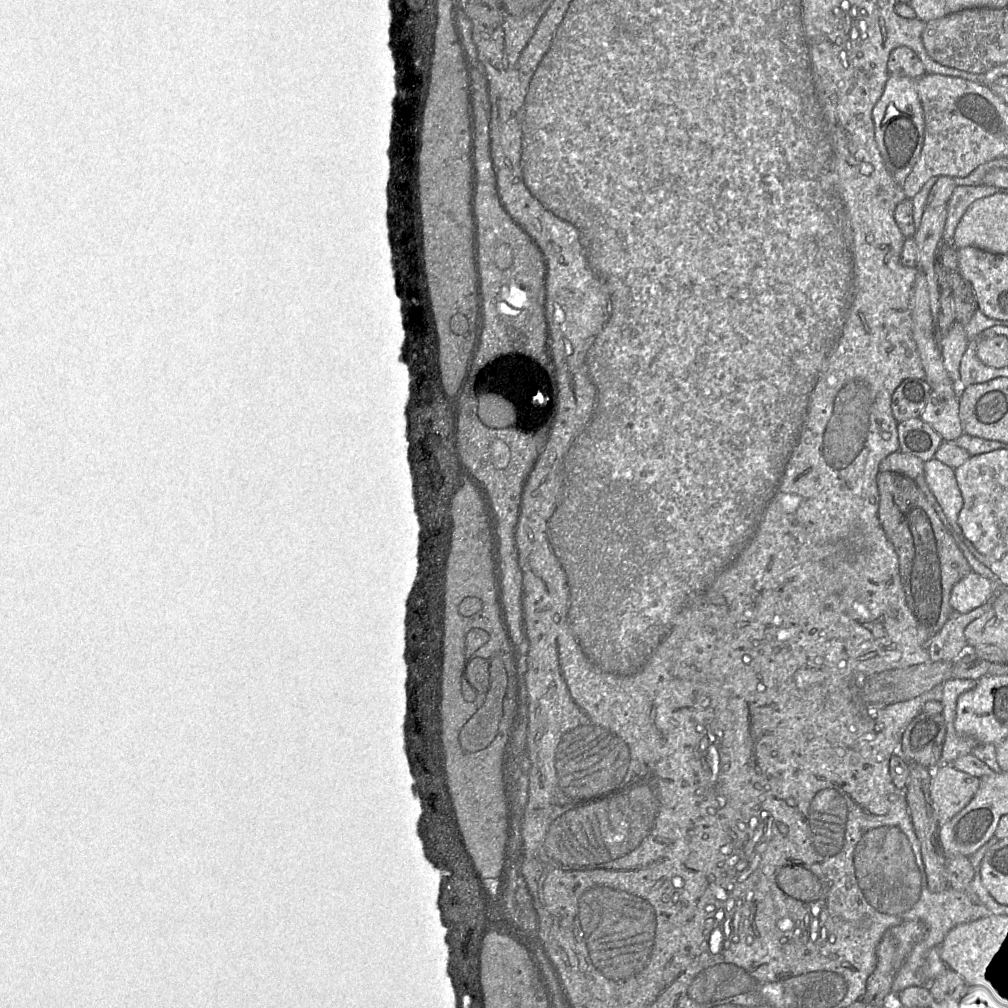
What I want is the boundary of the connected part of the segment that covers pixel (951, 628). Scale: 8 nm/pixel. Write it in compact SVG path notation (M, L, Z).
M992 600L986 602L985 604L973 609L972 611L964 614L953 614L939 631L939 633L934 636L928 644L928 651L930 656L930 661L956 661L961 655L969 650L968 643L966 641L964 631L969 623L973 620L983 616L991 608Z

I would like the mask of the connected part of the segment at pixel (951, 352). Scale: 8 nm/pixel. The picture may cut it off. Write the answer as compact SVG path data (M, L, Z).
M955 322L945 335L939 335L939 345L944 365L956 385L958 395L966 388L961 382L960 365L968 343L964 326L959 322Z

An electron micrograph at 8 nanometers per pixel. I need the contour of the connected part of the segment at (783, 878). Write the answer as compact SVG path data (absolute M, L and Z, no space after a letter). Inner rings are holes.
M799 865L781 867L777 871L776 882L784 893L800 901L817 899L822 892L818 878Z

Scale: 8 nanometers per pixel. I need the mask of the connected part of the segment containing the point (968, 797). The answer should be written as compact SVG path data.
M939 765L932 772L930 797L939 828L971 802L981 780L952 765Z

